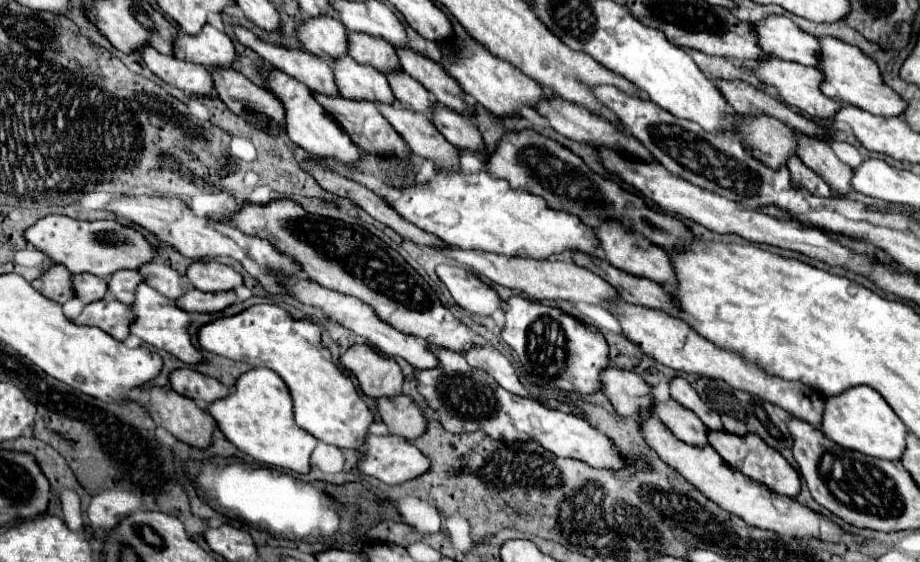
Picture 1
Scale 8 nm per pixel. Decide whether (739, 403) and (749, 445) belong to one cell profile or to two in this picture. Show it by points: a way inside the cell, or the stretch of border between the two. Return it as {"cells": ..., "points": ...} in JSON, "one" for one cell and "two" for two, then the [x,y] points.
{"cells":"two","points":[[724,431],[736,434],[737,436],[757,435],[771,448],[779,451]]}

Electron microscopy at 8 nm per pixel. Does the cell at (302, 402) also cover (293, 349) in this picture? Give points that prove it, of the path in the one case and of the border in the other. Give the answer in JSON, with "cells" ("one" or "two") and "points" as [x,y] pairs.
{"cells":"one","points":[[317,399],[307,361]]}

